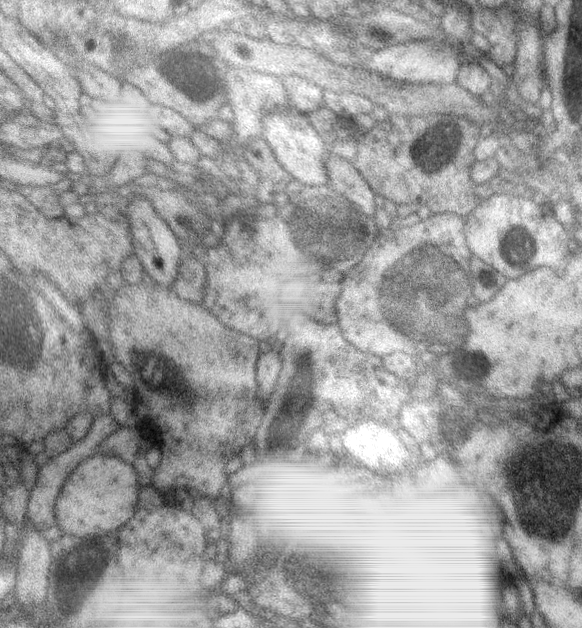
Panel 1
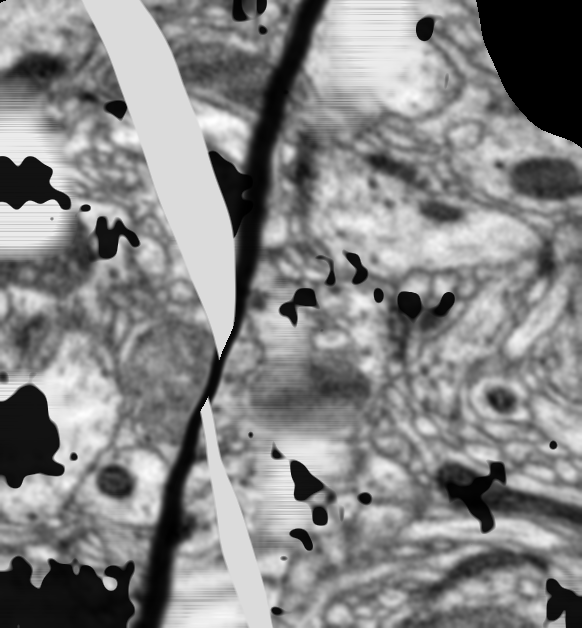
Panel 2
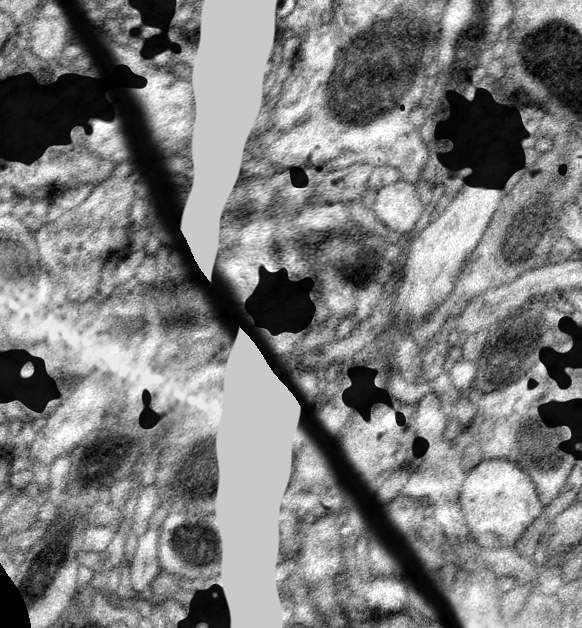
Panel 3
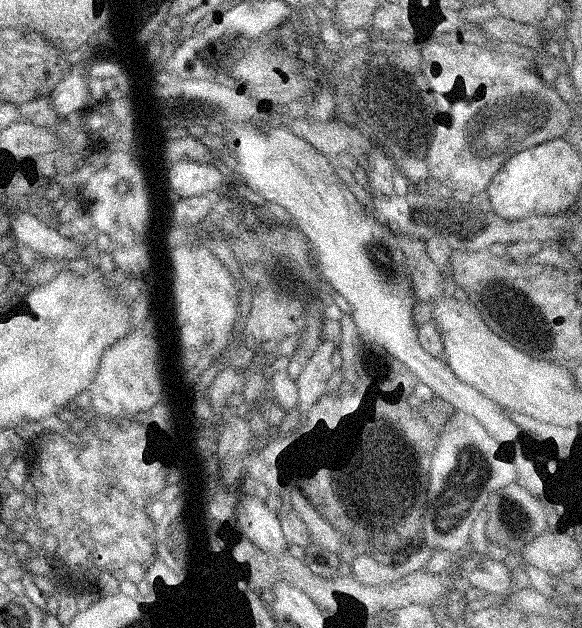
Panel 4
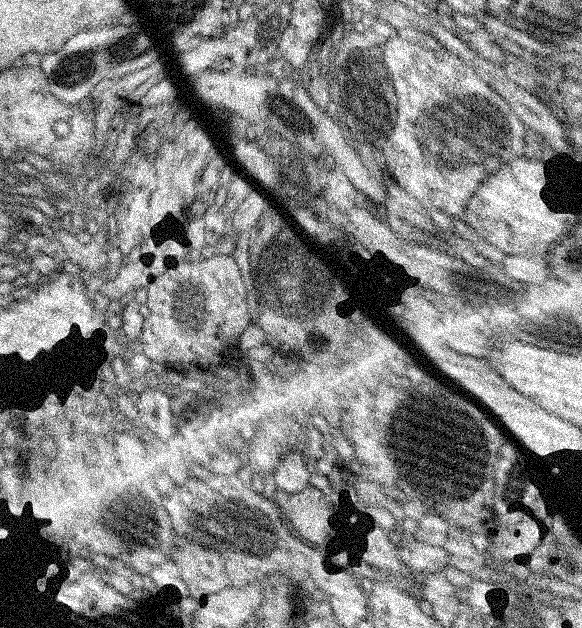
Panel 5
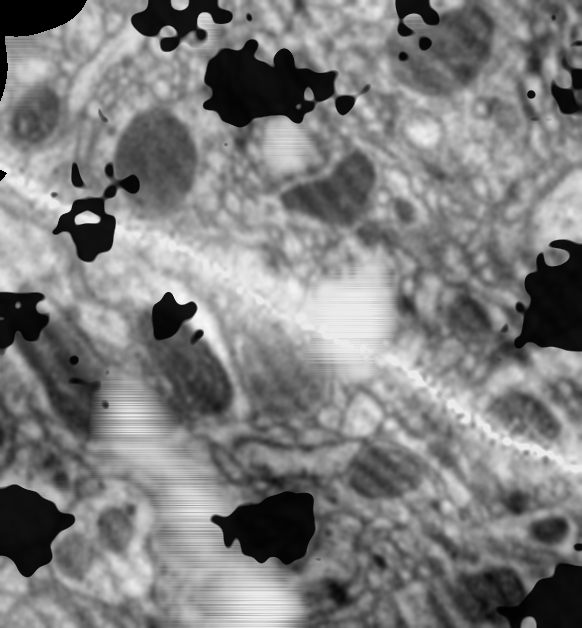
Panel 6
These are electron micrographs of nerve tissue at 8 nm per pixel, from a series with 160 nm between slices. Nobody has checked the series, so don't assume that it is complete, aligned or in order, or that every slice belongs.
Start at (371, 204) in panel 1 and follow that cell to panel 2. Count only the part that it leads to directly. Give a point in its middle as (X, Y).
(330, 459)

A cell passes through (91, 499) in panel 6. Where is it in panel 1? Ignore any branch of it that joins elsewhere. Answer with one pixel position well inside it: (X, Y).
(162, 550)

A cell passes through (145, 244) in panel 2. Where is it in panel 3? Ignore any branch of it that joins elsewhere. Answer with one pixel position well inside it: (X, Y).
(347, 183)

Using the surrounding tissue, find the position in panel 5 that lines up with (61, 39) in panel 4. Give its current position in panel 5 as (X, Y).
(31, 44)

